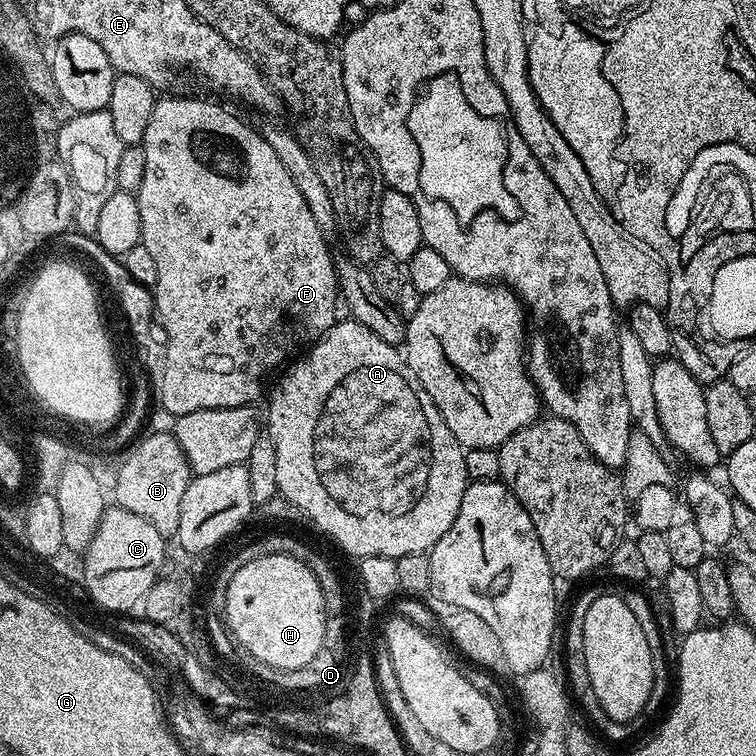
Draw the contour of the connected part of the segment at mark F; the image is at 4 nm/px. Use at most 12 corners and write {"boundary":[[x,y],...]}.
{"boundary":[[157,99],[163,411],[251,405],[336,260],[259,131]]}

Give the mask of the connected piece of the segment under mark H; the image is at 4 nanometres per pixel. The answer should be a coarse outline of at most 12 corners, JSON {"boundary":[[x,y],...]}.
{"boundary":[[257,558],[223,597],[231,639],[270,667],[322,646],[320,592]]}

